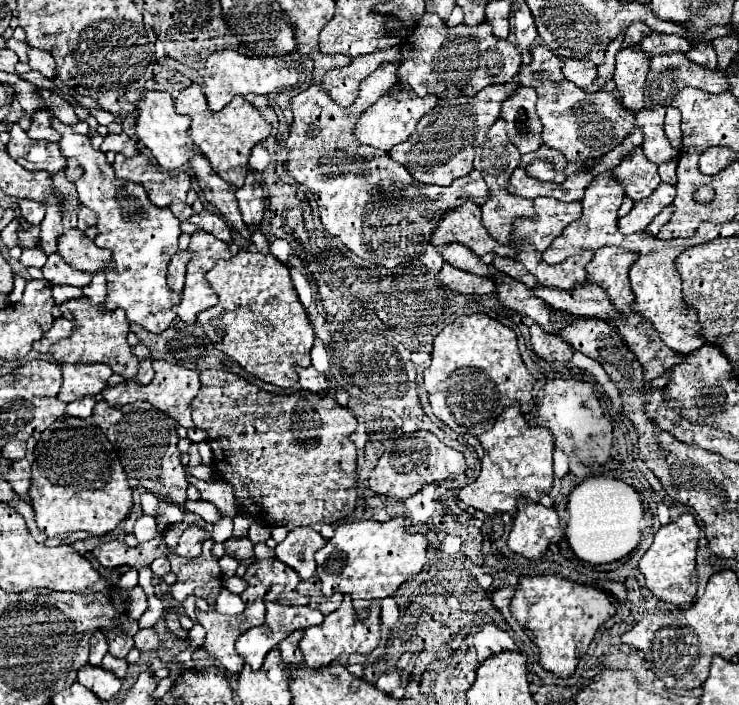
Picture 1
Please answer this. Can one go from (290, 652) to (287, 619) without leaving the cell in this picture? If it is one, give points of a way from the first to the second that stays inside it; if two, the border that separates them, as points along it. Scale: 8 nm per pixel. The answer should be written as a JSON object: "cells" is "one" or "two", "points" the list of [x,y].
{"cells":"two","points":[[277,648],[279,642],[287,638],[287,636],[289,636],[289,634],[291,634],[293,630],[304,629]]}

